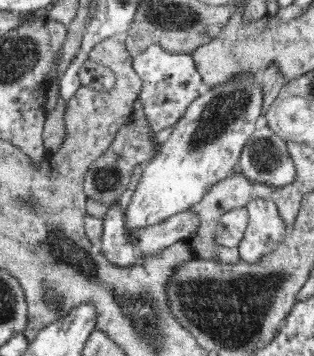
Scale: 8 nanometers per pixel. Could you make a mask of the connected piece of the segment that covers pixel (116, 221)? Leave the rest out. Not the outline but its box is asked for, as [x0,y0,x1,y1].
[98,202,139,268]

